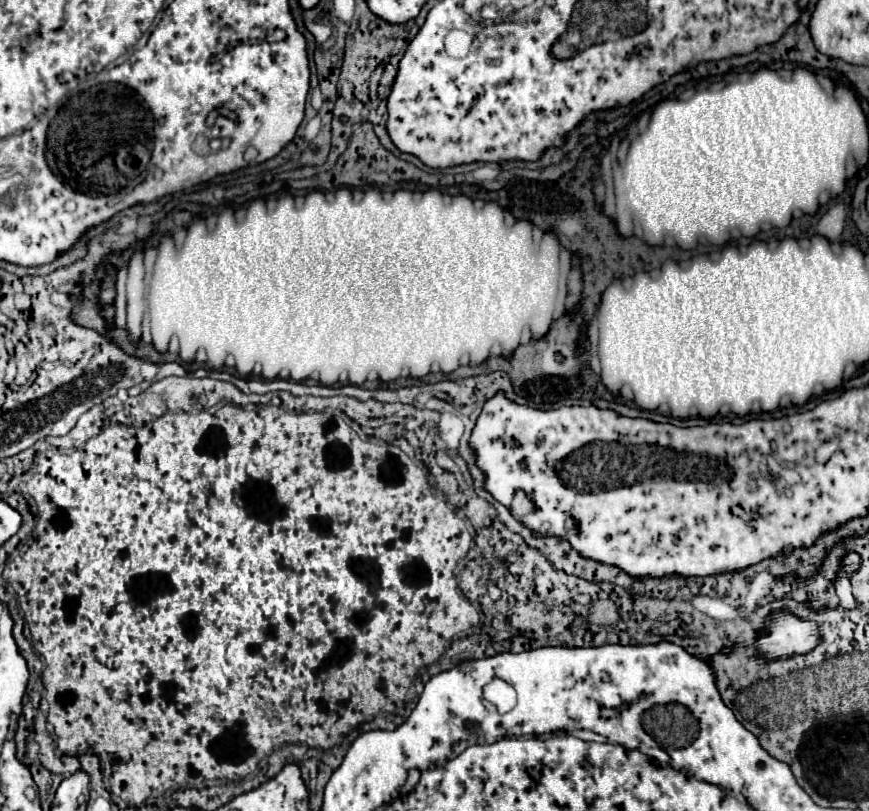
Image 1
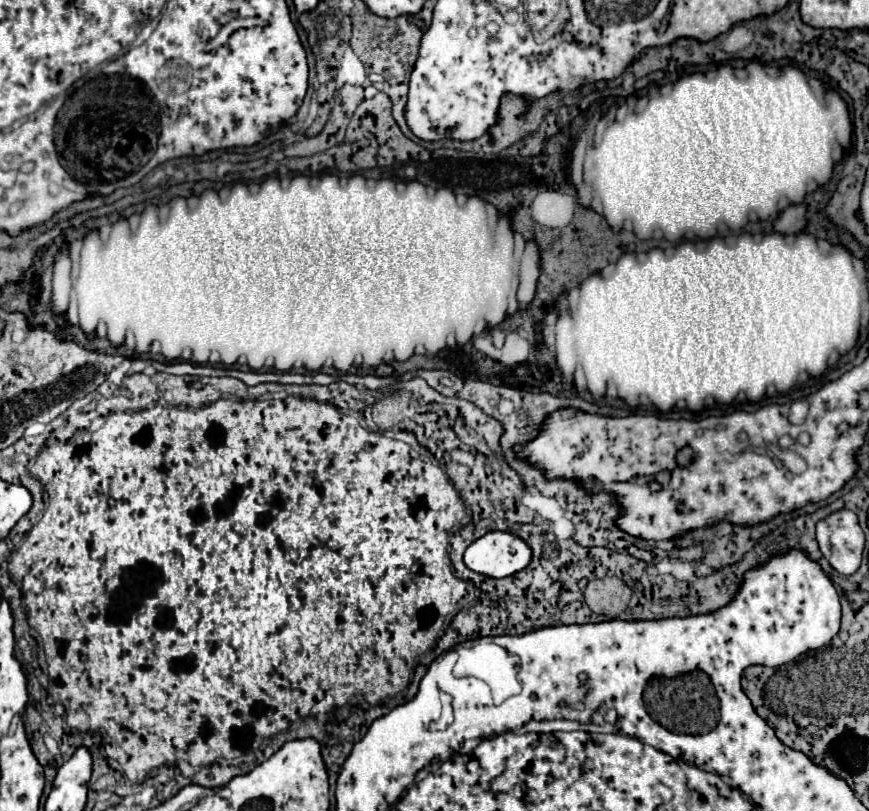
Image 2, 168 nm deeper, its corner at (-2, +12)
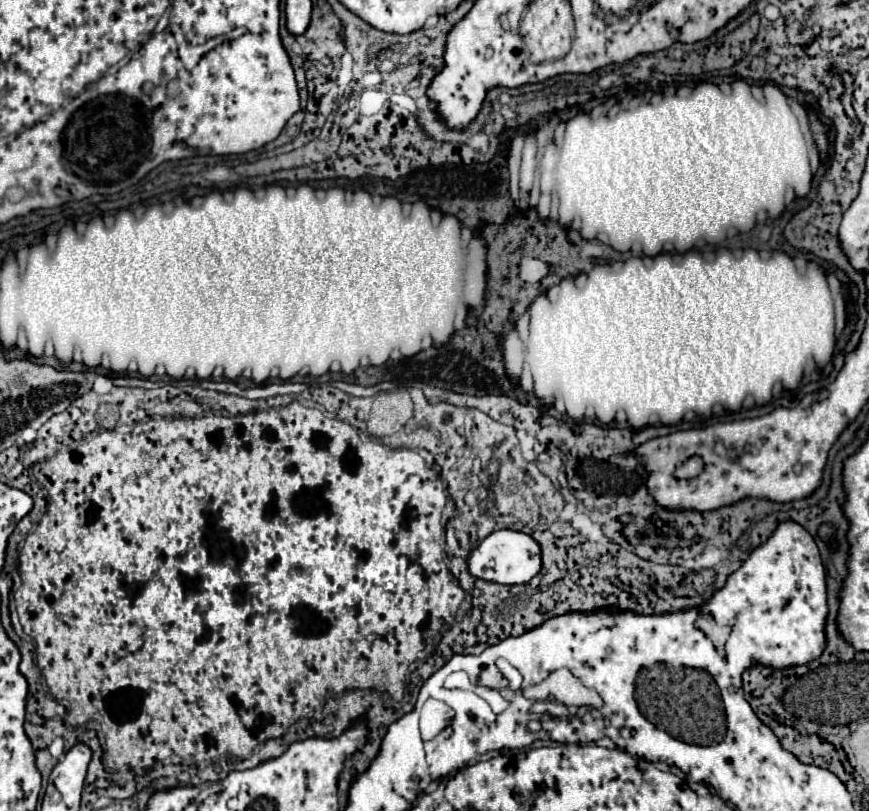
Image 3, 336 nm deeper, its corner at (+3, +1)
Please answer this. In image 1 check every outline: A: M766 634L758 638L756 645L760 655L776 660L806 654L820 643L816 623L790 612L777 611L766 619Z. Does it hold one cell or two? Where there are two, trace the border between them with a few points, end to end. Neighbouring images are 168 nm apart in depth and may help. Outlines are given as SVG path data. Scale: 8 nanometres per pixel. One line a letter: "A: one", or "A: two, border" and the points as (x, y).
A: one

